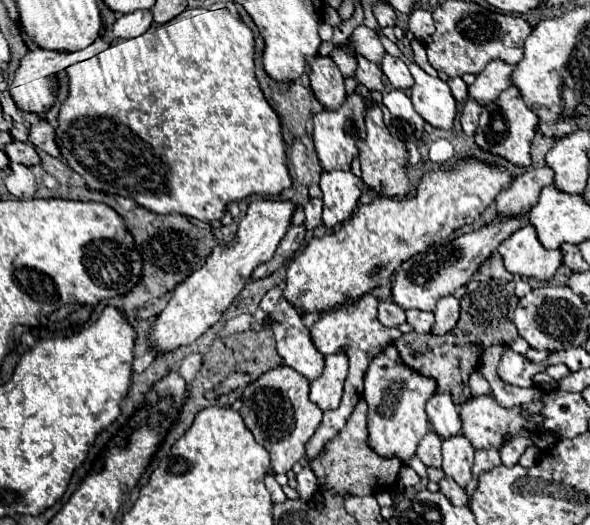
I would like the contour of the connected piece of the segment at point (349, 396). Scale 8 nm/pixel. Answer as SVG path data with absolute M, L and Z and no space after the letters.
M365 294L361 296L359 300L351 302L351 304L345 304L337 310L331 310L331 312L325 312L313 326L311 326L311 338L313 338L313 344L315 348L321 352L321 354L337 354L337 352L345 352L349 356L349 374L347 374L347 380L345 380L345 394L343 394L343 400L339 404L337 410L327 410L323 414L323 422L319 426L319 430L315 432L315 436L307 442L307 458L313 458L317 456L321 450L323 450L323 444L327 440L331 440L335 434L339 434L351 412L355 410L357 402L361 400L363 396L363 378L365 378L365 372L371 364L371 360L389 344L393 344L401 332L395 330L395 328L387 328L383 326L379 320L377 320L377 306L379 306L379 298L373 296L373 294Z

